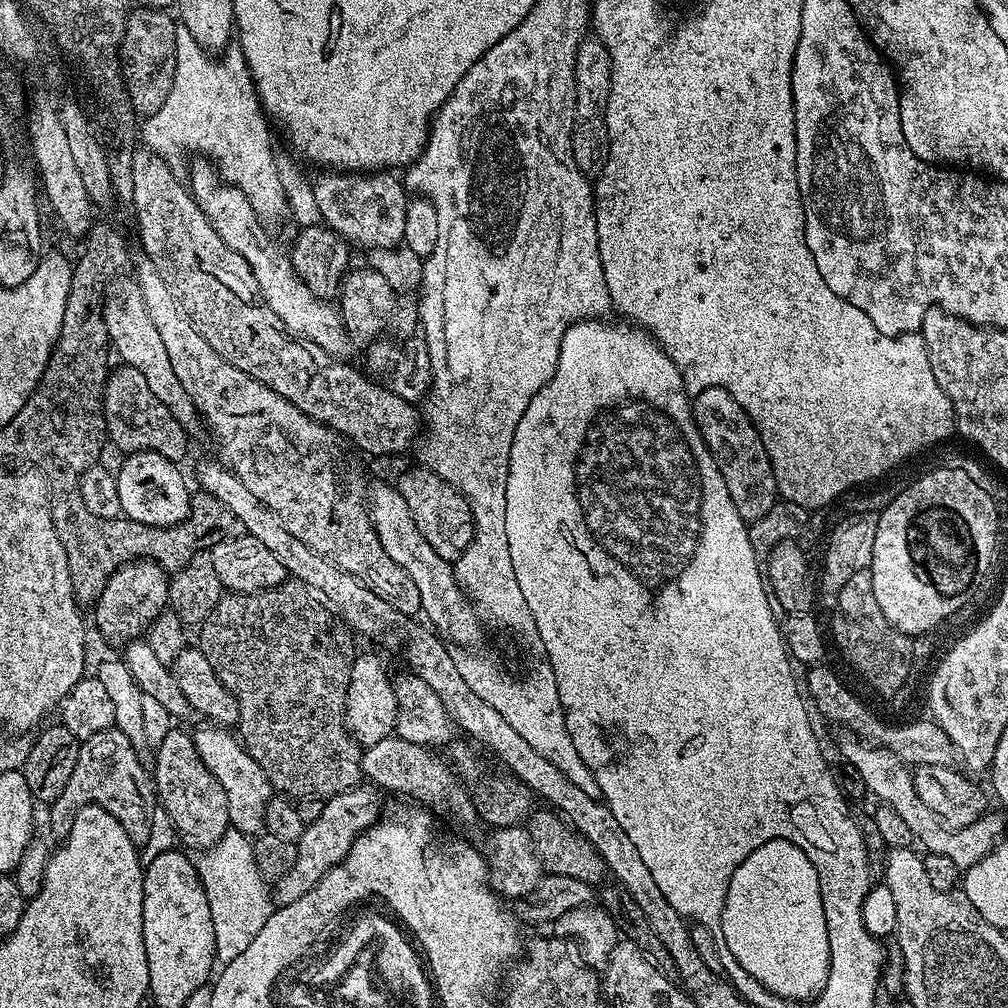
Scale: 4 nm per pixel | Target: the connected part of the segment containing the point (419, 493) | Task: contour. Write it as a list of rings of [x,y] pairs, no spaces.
[[[419,467],[413,472],[402,473],[400,481],[395,481],[394,487],[406,500],[406,506],[414,522],[418,522],[418,530],[422,530],[422,538],[426,538],[426,542],[434,546],[434,554],[438,554],[438,558],[443,560],[455,562],[472,541],[472,507],[468,505],[468,499],[460,493],[455,484],[449,484],[438,474],[429,472],[427,467]]]

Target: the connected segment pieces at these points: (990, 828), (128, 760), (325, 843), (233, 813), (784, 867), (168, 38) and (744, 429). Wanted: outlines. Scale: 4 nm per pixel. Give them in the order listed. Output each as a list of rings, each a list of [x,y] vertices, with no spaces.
[[[858,738],[847,739],[840,744],[841,757],[862,774],[867,791],[872,796],[876,795],[880,804],[890,806],[890,810],[894,810],[906,821],[906,826],[910,826],[913,841],[917,845],[921,844],[919,847],[925,853],[943,854],[945,858],[952,859],[954,866],[966,870],[974,866],[974,862],[988,856],[990,850],[994,850],[997,844],[1005,839],[1004,820],[999,816],[999,811],[989,811],[980,816],[969,828],[951,829],[940,823],[930,806],[926,806],[922,798],[918,798],[909,765],[903,764],[894,753],[882,747],[866,744]]]
[[[114,726],[94,734],[83,741],[78,754],[78,766],[74,766],[74,774],[70,774],[70,782],[66,782],[66,790],[47,809],[48,824],[57,838],[68,835],[77,814],[88,804],[97,804],[102,810],[114,814],[130,834],[130,838],[138,846],[144,846],[148,835],[152,832],[152,812],[148,809],[148,796],[140,789],[136,776],[144,772],[144,764],[136,753],[137,745],[125,732]]]
[[[357,786],[324,800],[322,814],[305,827],[300,840],[295,843],[296,864],[275,885],[274,900],[277,905],[298,902],[302,894],[309,892],[335,864],[344,860],[352,849],[352,843],[381,819],[379,795],[381,793],[375,787]]]
[[[220,726],[204,727],[208,728],[200,728],[194,732],[196,753],[206,766],[206,770],[214,776],[218,786],[226,794],[229,825],[249,838],[263,833],[265,831],[264,806],[270,799],[270,785],[262,766],[258,766],[254,758],[250,758],[250,754],[239,739],[233,733],[232,736],[228,733],[231,731]]]
[[[771,840],[758,846],[758,850],[754,850],[740,863],[738,870],[734,870],[734,874],[730,878],[730,886],[726,890],[726,902],[720,919],[726,946],[734,954],[738,966],[742,966],[742,970],[746,970],[746,974],[750,974],[755,980],[762,982],[762,986],[766,986],[766,990],[770,990],[787,1000],[811,1002],[819,996],[828,981],[828,971],[832,963],[830,962],[830,944],[826,934],[826,914],[822,910],[822,890],[818,886],[819,879],[820,869],[818,865],[812,861],[810,856],[805,854],[803,848],[794,846],[794,842],[789,840]]]
[[[137,8],[128,15],[124,37],[120,43],[120,73],[124,79],[124,89],[130,98],[130,106],[136,111],[137,117],[152,116],[158,110],[162,110],[167,95],[170,94],[170,86],[174,84],[174,38],[176,37],[177,21],[168,17],[167,11],[159,8]]]
[[[707,388],[695,393],[692,417],[726,478],[726,490],[730,490],[734,510],[738,510],[738,514],[746,522],[762,518],[762,514],[766,514],[766,510],[770,510],[770,506],[774,506],[778,499],[776,479],[772,463],[766,454],[766,446],[746,410],[742,410],[742,406],[738,406],[738,402],[734,402],[734,398],[730,398],[726,390]]]

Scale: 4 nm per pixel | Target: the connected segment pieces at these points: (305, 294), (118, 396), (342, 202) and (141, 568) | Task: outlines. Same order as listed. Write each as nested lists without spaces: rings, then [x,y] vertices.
[[[203,158],[193,160],[196,161],[193,162],[188,176],[186,175],[187,187],[218,238],[222,238],[222,242],[230,250],[240,254],[250,266],[265,304],[270,306],[270,310],[274,310],[274,314],[278,314],[280,321],[293,336],[322,346],[328,356],[346,357],[350,341],[339,311],[331,303],[322,302],[306,288],[291,264],[289,253],[272,241],[271,234],[264,229],[267,227],[262,223],[254,206],[250,206],[246,196],[233,184],[224,183],[209,161]]]
[[[120,366],[109,375],[104,388],[104,412],[107,439],[116,443],[121,453],[157,452],[170,461],[180,462],[188,452],[189,433],[184,431],[178,418],[150,394],[150,385],[138,370]]]
[[[324,170],[311,177],[320,219],[349,245],[369,250],[399,245],[406,230],[406,206],[410,196],[401,177],[388,170],[371,174]]]
[[[136,559],[126,562],[106,582],[99,599],[95,601],[96,628],[112,644],[127,646],[141,639],[148,627],[165,611],[168,603],[169,573],[154,560]]]

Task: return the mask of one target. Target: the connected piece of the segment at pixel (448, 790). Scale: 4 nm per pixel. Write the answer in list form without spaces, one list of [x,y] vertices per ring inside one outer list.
[[[393,734],[361,751],[360,771],[369,785],[385,793],[397,792],[400,796],[409,796],[412,799],[409,801],[417,802],[439,814],[449,825],[464,824],[468,820],[468,812],[470,816],[474,808],[469,789],[464,787],[463,781],[455,771],[445,761],[444,765],[432,752],[435,751],[431,747],[406,742]]]

